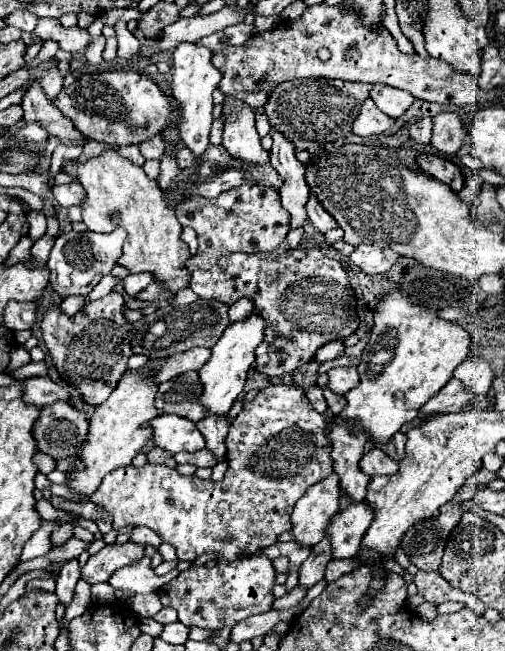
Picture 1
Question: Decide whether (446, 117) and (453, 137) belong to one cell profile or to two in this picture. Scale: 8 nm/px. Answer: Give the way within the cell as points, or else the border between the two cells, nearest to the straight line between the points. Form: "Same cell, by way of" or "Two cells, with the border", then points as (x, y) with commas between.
Same cell, by way of (451, 127)

